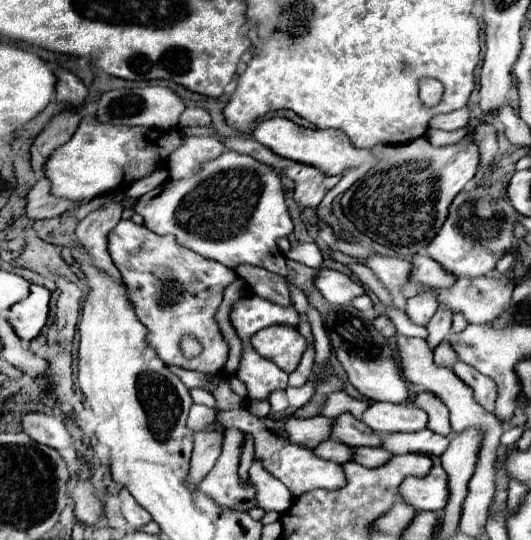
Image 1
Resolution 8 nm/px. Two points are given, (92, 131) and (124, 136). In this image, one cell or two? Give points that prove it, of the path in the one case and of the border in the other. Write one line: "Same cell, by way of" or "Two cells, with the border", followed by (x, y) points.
Same cell, by way of (114, 143)

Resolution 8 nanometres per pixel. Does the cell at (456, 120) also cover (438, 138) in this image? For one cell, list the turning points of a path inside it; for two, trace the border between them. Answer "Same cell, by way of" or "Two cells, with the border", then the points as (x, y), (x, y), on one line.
Two cells, with the border (429, 131), (456, 131), (457, 129), (466, 127)

